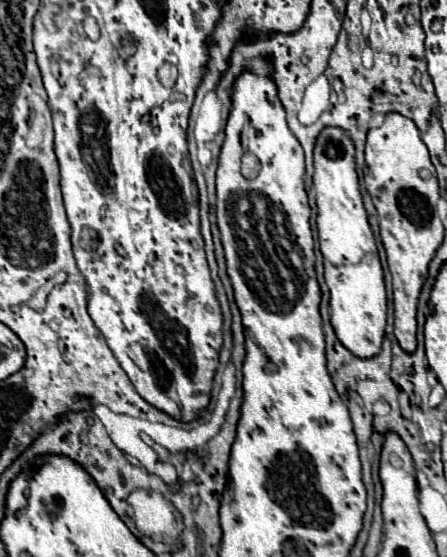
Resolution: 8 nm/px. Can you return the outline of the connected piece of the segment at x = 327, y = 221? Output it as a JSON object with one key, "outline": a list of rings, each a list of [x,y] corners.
{"outline":[[[326,126],[314,146],[314,190],[316,190],[316,206],[318,206],[318,240],[320,250],[324,254],[324,278],[330,288],[330,318],[334,324],[334,332],[338,340],[356,356],[372,358],[382,348],[387,324],[387,293],[382,278],[382,264],[378,258],[375,234],[368,221],[368,214],[363,204],[363,197],[358,186],[356,162],[354,162],[354,142],[350,136],[338,126]]]}

